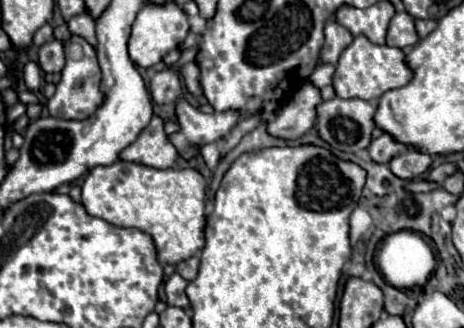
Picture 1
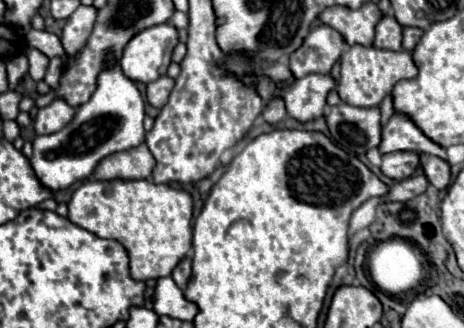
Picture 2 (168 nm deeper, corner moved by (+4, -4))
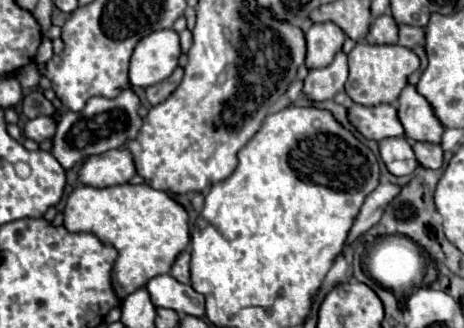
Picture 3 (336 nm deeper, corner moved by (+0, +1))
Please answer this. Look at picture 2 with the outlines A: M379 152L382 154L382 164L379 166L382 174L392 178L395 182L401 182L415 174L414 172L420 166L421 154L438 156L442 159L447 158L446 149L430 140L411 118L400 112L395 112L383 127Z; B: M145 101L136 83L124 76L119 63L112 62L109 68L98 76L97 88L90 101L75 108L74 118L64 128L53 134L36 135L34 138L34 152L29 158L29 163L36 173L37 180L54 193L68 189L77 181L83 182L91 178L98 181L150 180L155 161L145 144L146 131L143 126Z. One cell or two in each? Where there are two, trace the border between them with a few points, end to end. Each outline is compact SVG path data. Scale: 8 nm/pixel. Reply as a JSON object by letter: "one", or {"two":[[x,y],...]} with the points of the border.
{"A":{"two":[[382,155],[398,150],[415,151],[420,155]]},"B":{"two":[[144,143],[140,143],[130,149],[115,151],[106,155],[93,168],[92,177]]}}

